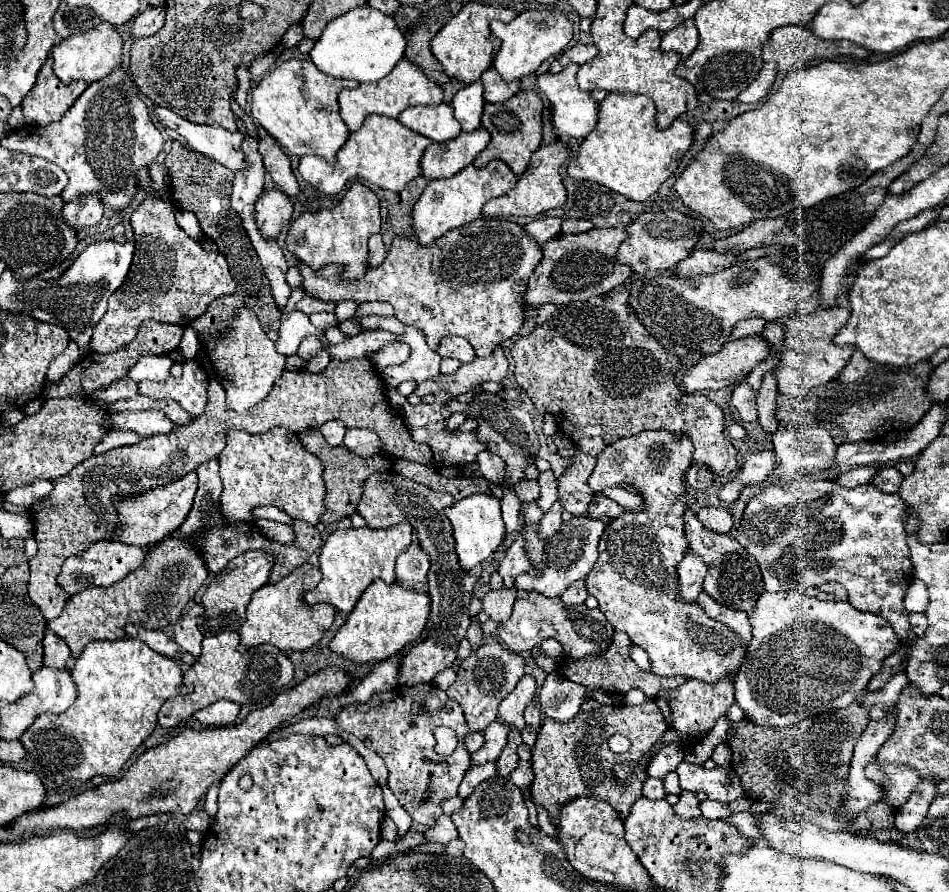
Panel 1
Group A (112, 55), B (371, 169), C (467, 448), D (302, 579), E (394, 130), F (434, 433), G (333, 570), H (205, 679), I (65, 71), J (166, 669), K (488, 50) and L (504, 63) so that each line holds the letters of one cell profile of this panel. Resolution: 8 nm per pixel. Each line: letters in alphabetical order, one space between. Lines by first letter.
A I
B E
C F
D
G
H
J
K
L

